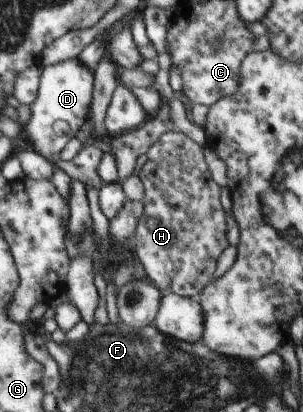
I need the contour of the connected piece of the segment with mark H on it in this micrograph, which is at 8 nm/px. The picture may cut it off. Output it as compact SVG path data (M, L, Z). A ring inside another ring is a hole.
M183 132L165 134L148 153L148 163L140 172L146 188L146 216L138 227L135 256L139 258L147 273L147 278L155 284L163 295L177 294L183 297L200 296L214 282L219 258L229 248L227 238L227 214L221 202L222 187L214 181L208 164L205 148Z

